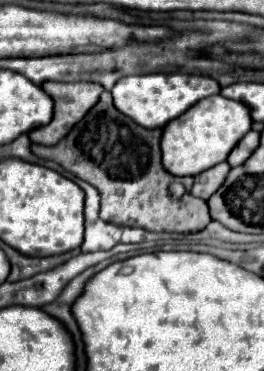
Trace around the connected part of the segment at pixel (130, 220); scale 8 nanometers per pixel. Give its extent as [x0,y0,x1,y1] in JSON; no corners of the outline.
[32,92,212,232]

